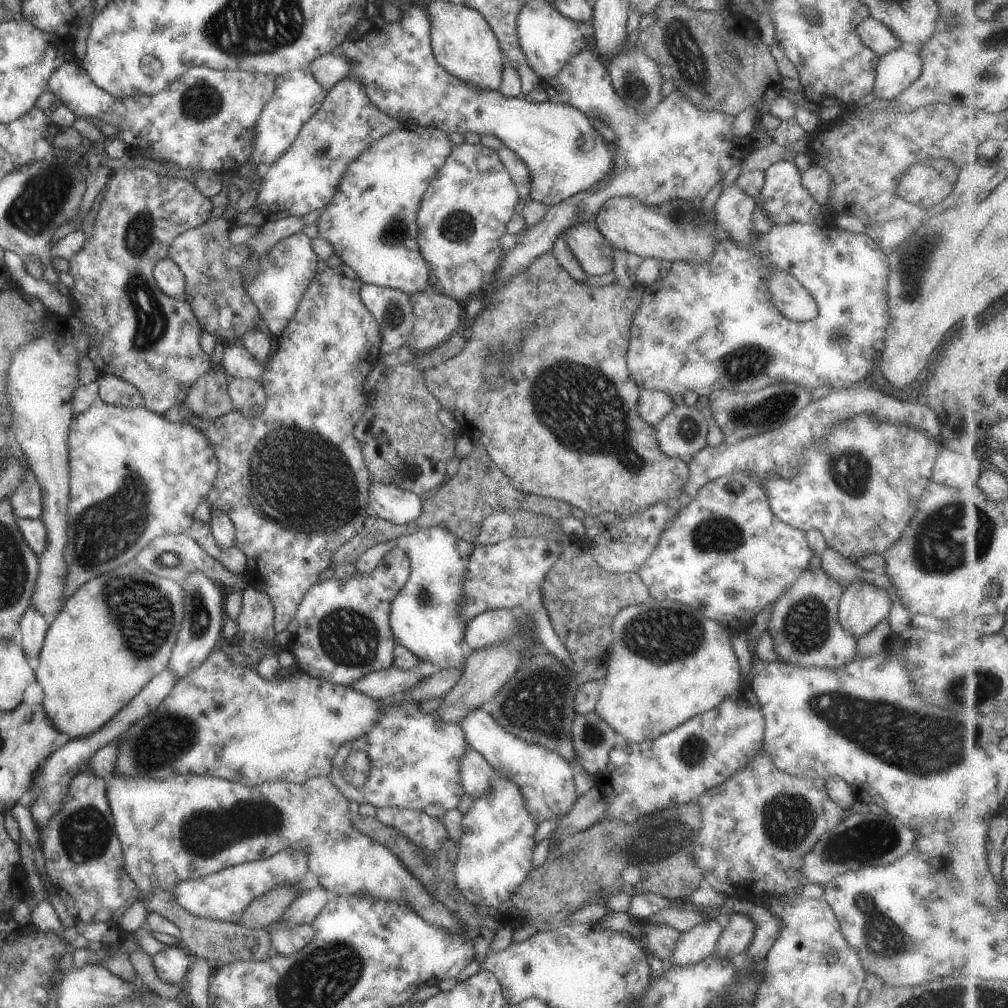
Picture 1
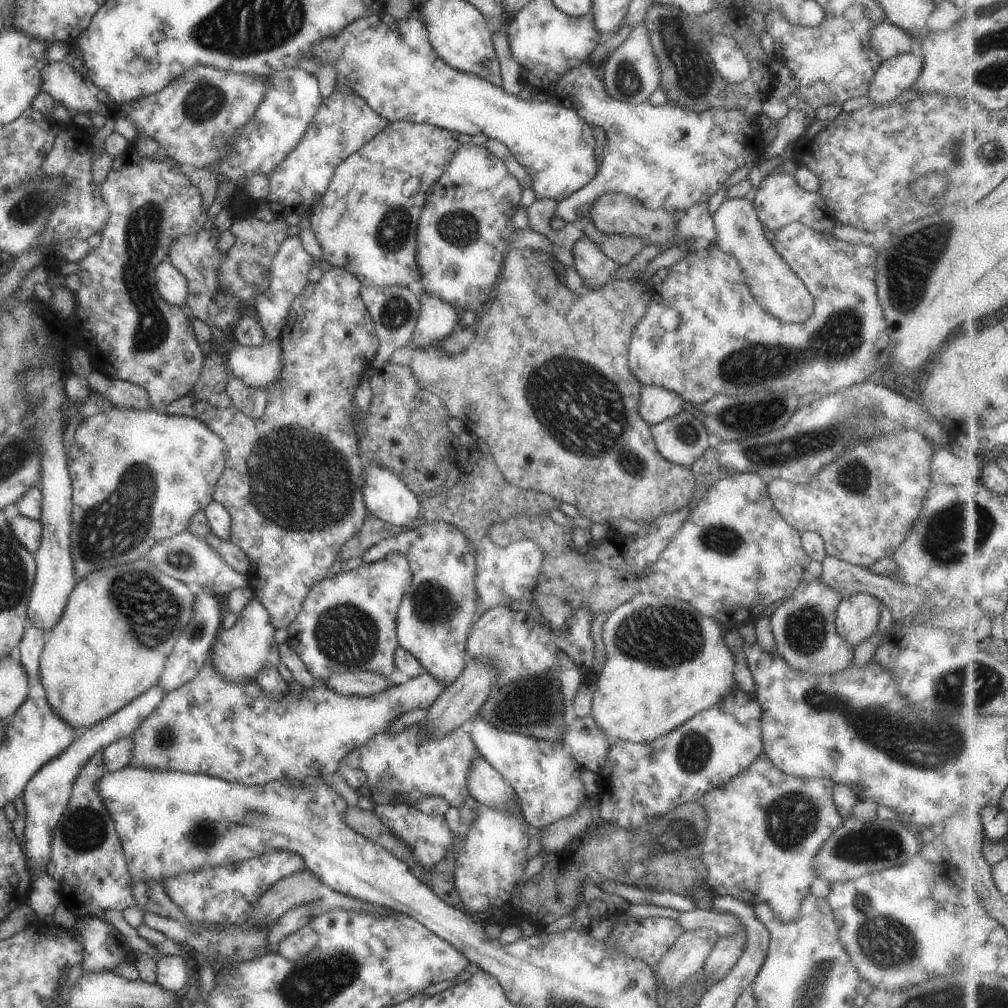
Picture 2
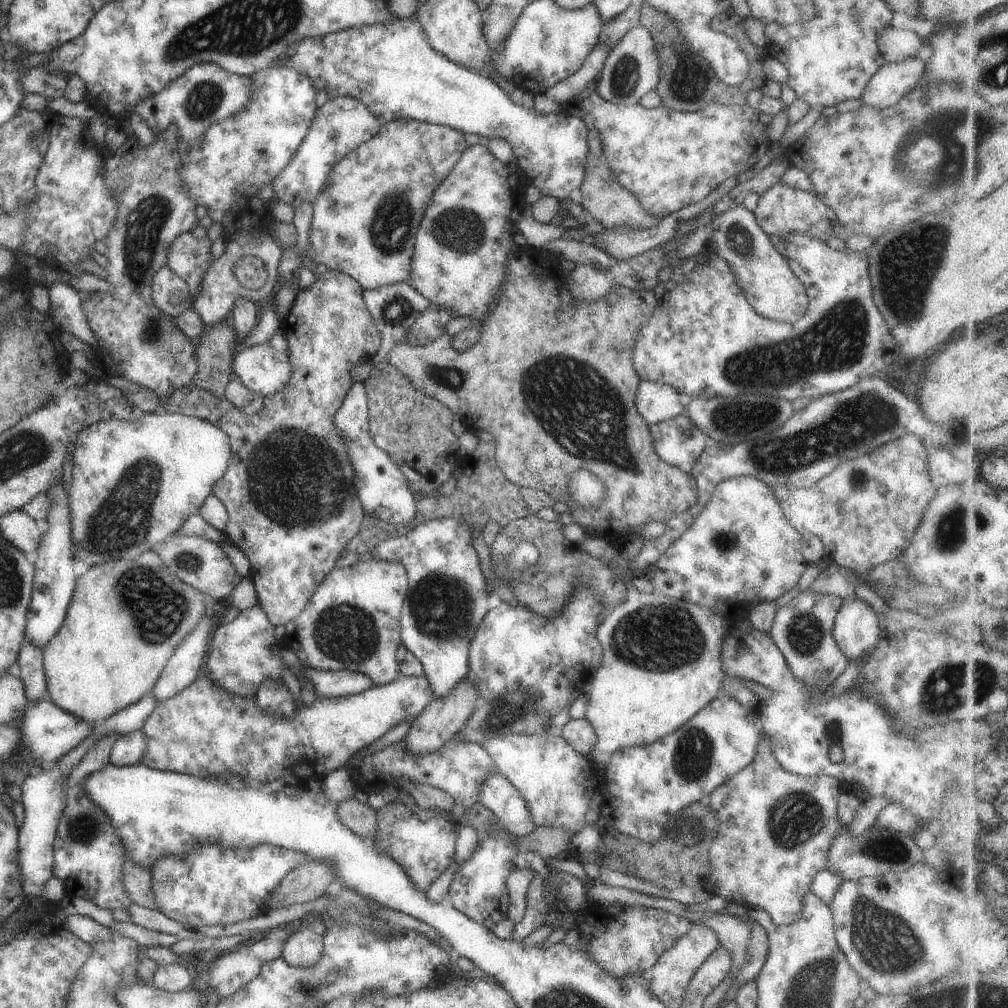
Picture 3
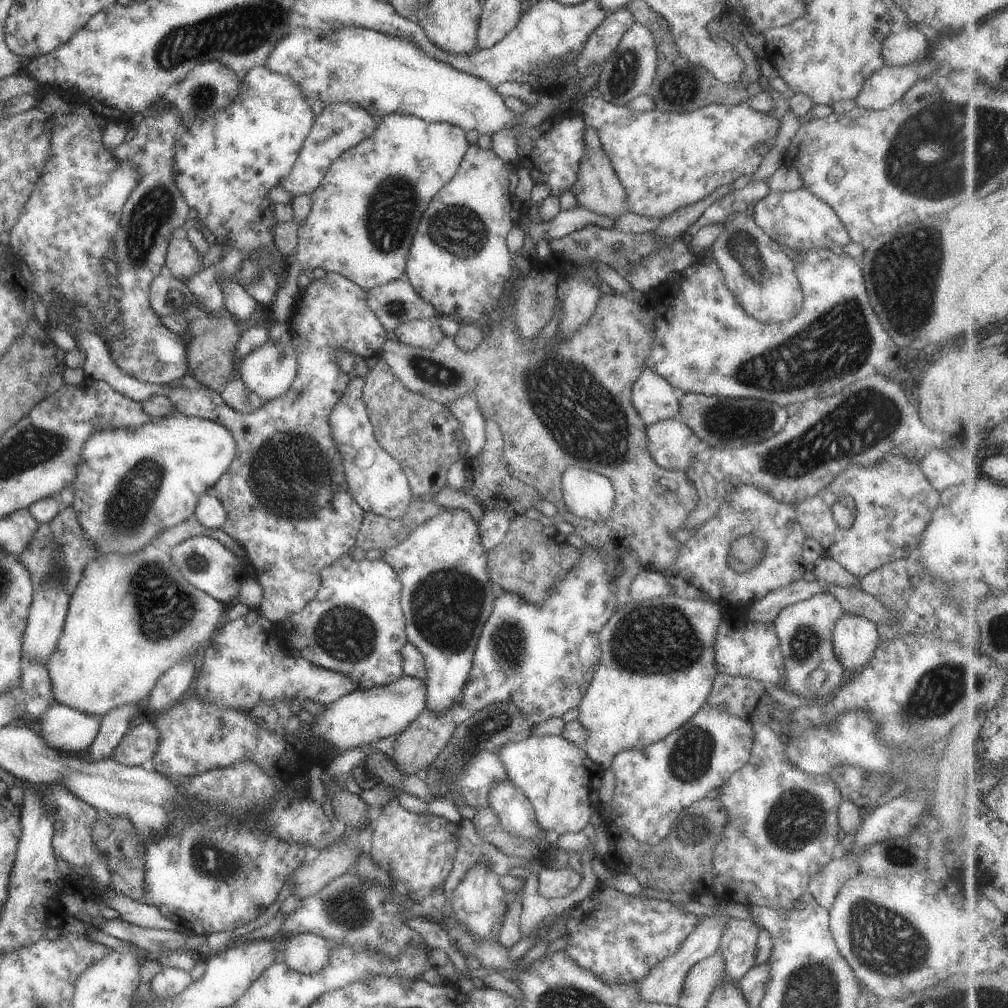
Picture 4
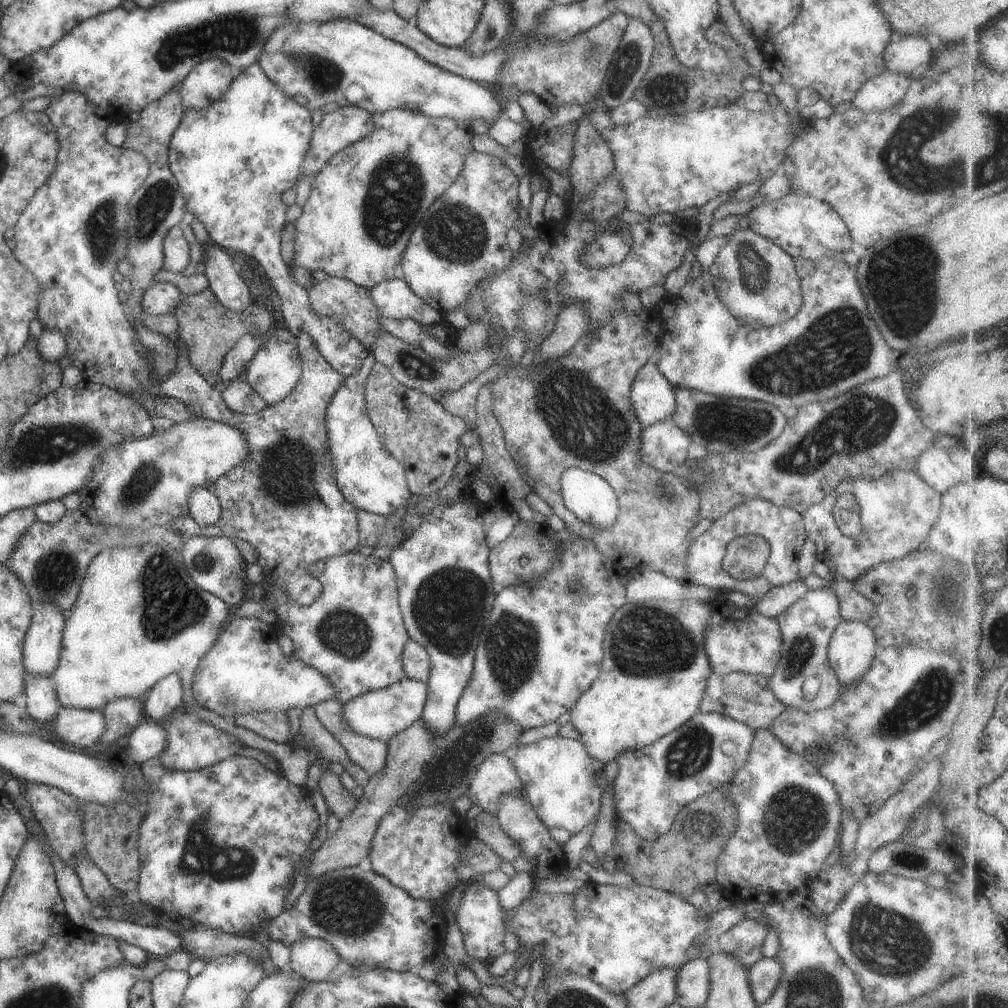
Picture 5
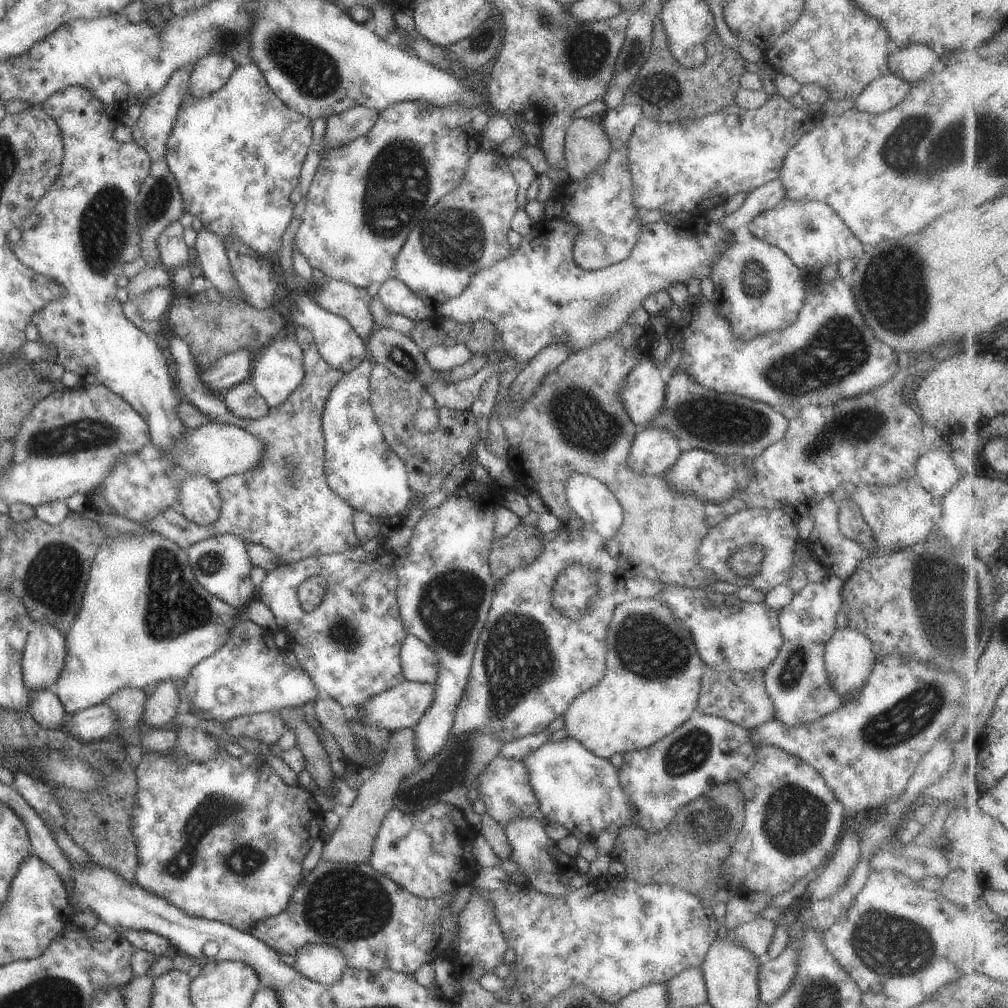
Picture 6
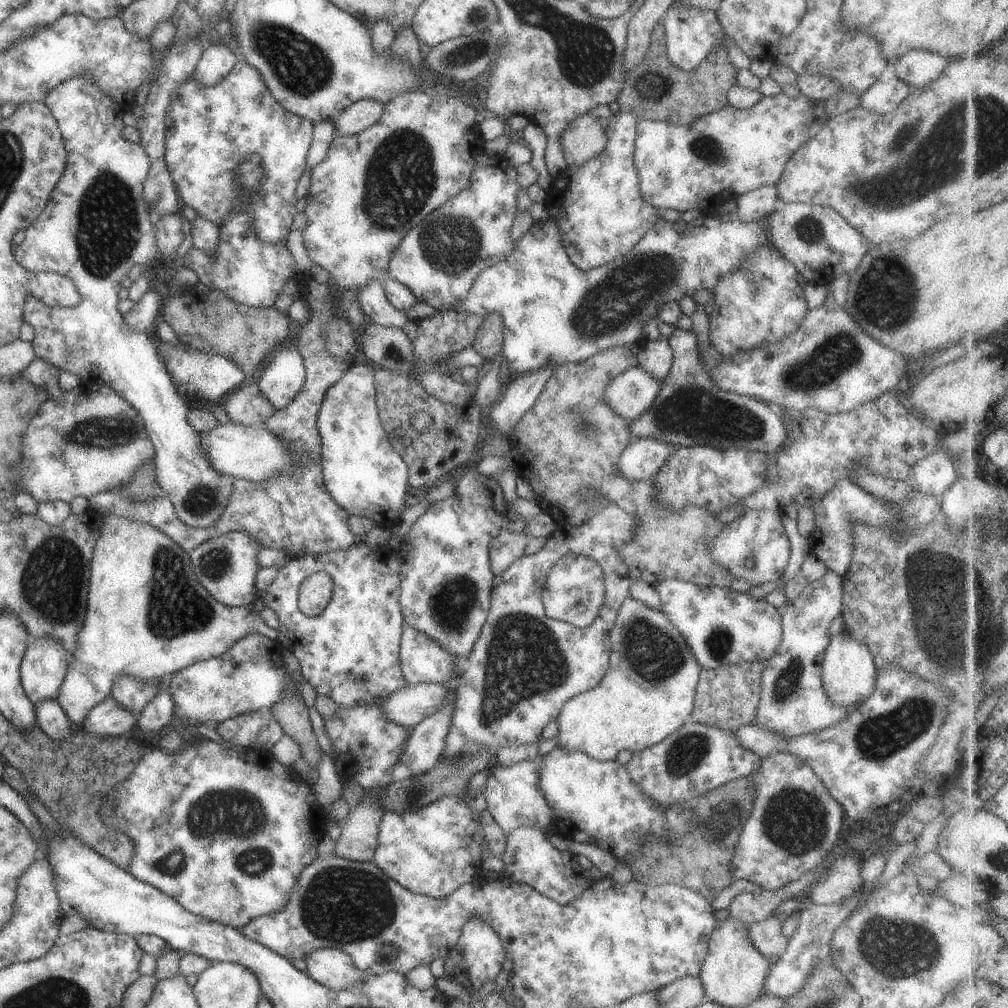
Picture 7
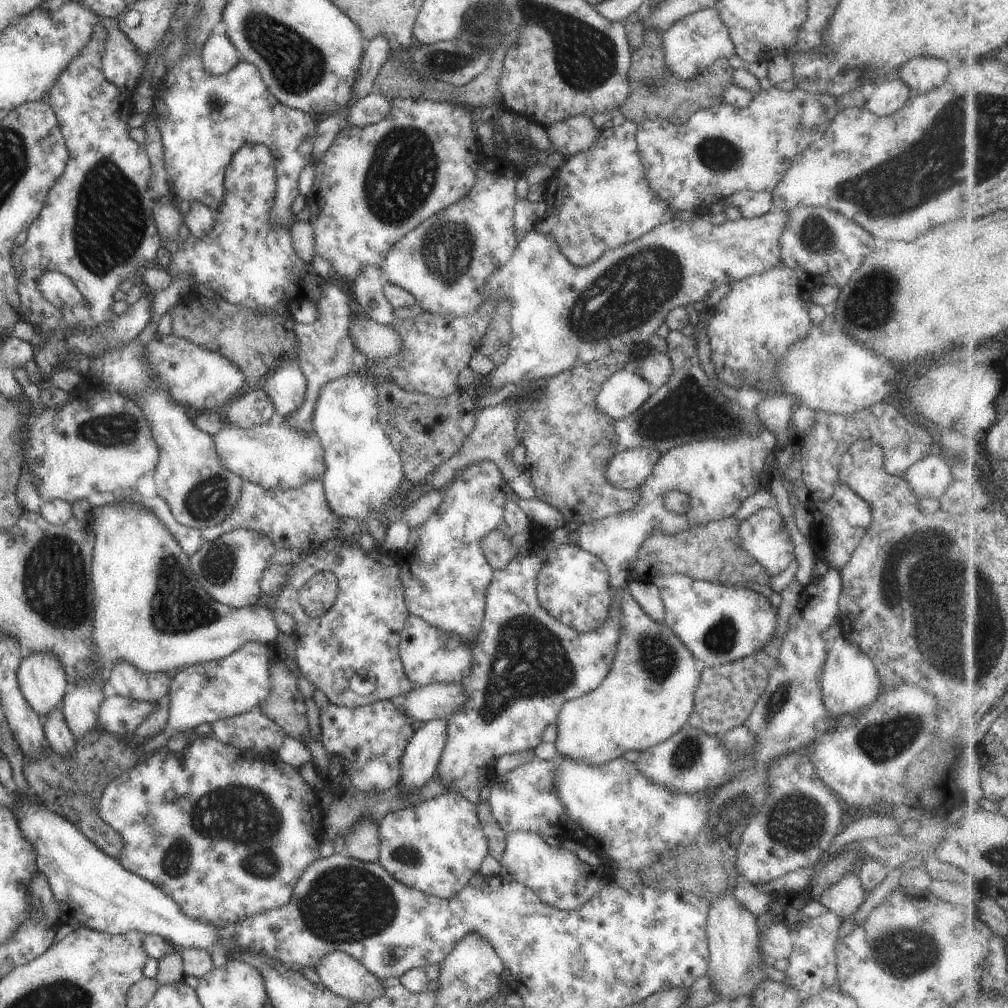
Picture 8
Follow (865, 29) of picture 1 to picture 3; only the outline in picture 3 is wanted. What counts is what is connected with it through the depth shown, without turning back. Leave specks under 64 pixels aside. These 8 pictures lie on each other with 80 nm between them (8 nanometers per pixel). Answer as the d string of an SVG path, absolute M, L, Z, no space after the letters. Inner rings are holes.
M886 25L875 38L875 46L884 63L897 62L916 56L925 41L911 30L902 30L891 25Z

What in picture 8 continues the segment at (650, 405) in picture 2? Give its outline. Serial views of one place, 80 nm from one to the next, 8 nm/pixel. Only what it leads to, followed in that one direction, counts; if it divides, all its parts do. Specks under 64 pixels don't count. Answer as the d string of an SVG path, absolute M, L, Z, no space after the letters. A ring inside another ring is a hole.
M626 367L611 374L601 384L593 404L597 412L615 421L637 410L651 395L651 386L630 367Z

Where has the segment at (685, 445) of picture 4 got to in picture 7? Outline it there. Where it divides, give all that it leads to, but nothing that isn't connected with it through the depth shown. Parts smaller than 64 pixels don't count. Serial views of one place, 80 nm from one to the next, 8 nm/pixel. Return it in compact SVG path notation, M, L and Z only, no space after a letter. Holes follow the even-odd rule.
M649 437L631 439L618 456L618 475L630 481L651 479L674 448Z

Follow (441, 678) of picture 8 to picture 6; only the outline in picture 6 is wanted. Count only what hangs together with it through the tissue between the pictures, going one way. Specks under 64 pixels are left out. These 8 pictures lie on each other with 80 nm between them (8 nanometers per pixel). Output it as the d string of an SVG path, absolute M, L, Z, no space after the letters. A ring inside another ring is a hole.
M406 634L399 650L401 675L404 680L431 683L437 676L437 658L433 650L415 636Z

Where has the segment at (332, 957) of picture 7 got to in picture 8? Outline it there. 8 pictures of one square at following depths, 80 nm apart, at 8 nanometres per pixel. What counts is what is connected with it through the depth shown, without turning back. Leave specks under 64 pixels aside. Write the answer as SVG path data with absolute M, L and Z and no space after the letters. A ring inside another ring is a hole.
M329 952L319 962L313 964L313 970L320 984L336 996L343 996L353 1003L369 1002L379 998L381 982L371 972L362 968L357 960L343 952Z

